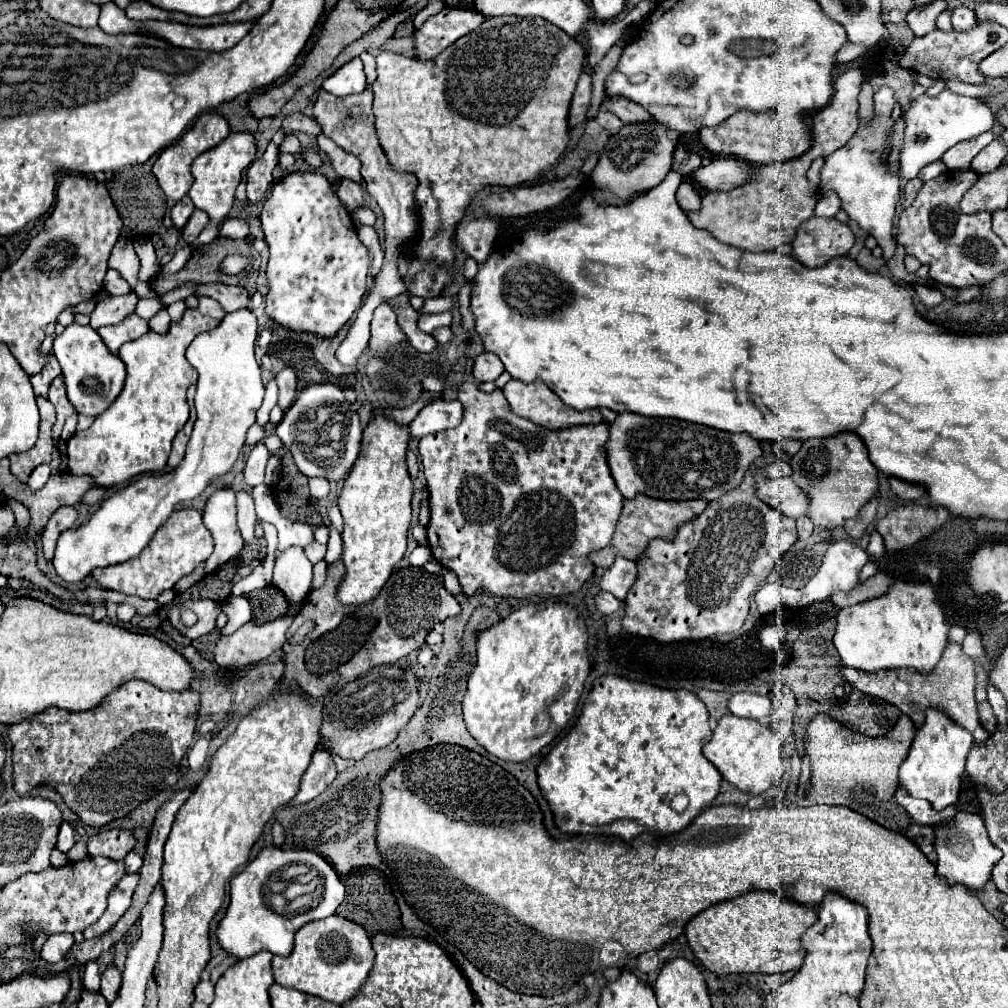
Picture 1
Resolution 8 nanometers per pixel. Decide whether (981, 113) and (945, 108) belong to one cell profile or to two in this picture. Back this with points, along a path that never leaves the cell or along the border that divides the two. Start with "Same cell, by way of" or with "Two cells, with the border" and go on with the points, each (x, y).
Same cell, by way of (958, 120)

